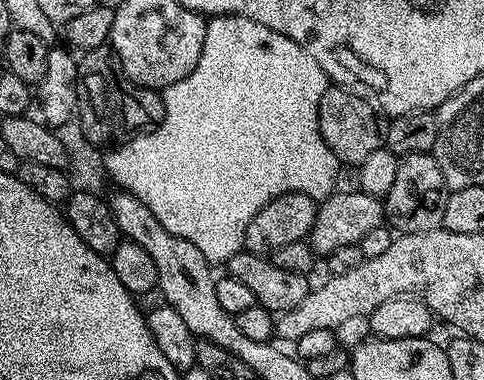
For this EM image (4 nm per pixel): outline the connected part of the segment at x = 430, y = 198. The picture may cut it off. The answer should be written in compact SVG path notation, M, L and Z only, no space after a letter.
M433 152L409 153L399 160L392 191L388 191L384 199L384 217L389 228L399 234L439 228L444 219L447 192L444 171L440 171L440 163L436 163Z

